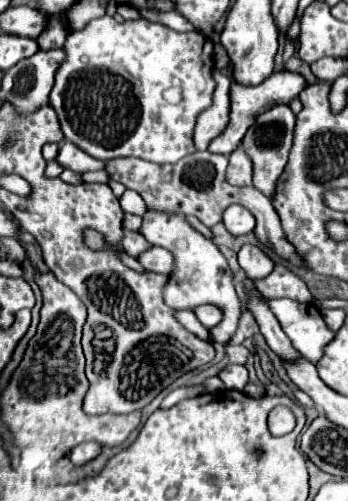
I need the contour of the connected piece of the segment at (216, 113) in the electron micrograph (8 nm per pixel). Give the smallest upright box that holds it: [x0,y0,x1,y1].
[195,69,229,151]

